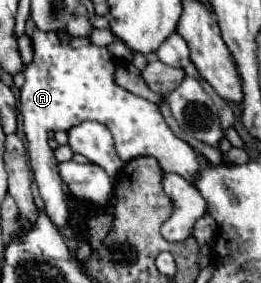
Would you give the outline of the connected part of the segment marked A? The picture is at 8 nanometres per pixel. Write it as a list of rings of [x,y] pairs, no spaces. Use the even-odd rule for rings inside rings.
[[[38,29],[32,35],[32,47],[34,47],[34,59],[30,65],[24,67],[24,75],[26,75],[26,83],[20,89],[20,101],[22,101],[22,117],[24,117],[24,133],[28,139],[28,155],[30,155],[30,165],[34,171],[34,179],[38,183],[38,191],[40,197],[44,199],[46,205],[46,213],[50,217],[50,221],[56,227],[66,227],[68,225],[68,207],[66,207],[66,197],[64,197],[64,189],[62,189],[62,179],[58,177],[58,169],[56,169],[56,157],[52,153],[52,149],[48,147],[48,133],[50,131],[68,131],[72,125],[80,123],[80,121],[100,121],[104,123],[112,133],[114,133],[114,141],[116,141],[116,151],[118,157],[122,161],[132,161],[136,157],[156,157],[158,163],[162,165],[162,169],[166,173],[178,173],[180,177],[184,177],[186,181],[196,181],[196,177],[208,167],[208,159],[204,155],[200,155],[196,149],[192,149],[186,141],[178,139],[170,127],[166,125],[158,105],[136,97],[134,93],[118,87],[114,83],[114,69],[116,69],[116,59],[106,51],[106,47],[94,47],[88,43],[88,39],[72,39],[70,45],[62,45],[56,37],[56,33],[38,33]]]

